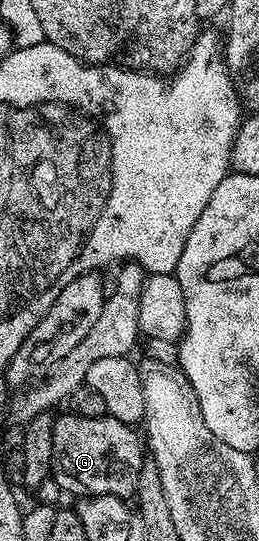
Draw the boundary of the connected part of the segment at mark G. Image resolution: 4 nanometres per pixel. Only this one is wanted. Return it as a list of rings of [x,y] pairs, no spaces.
[[[69,411],[63,413],[63,417],[55,416],[52,427],[53,484],[77,495],[133,498],[144,460],[144,441],[139,430],[109,415],[85,417]]]

